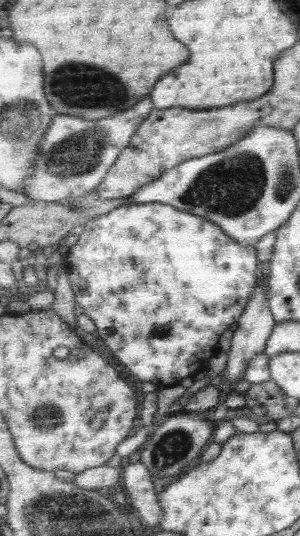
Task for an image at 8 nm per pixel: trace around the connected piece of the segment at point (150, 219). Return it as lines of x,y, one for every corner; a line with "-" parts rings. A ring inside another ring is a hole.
149,203
149,204
127,204
114,210
106,216
88,223
84,229
80,230
80,239
77,244
70,249
67,257
67,265
70,271
70,281
73,290
76,292
76,299
84,314
95,320
98,326
97,335
101,342
105,342
112,350
116,358
125,367
143,382
153,382
161,387
180,385
181,380
194,377
196,373
208,371
213,356
220,353
219,342
223,330
227,330
237,318
244,314
245,304
255,294
255,280
257,280
257,254
253,246
239,246
239,241
228,236
217,222
209,221
195,213
186,212
175,208
172,204

